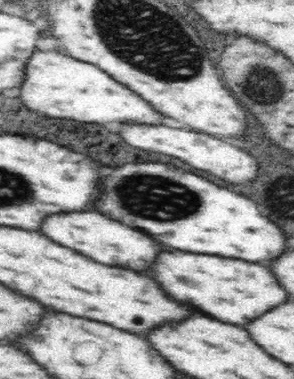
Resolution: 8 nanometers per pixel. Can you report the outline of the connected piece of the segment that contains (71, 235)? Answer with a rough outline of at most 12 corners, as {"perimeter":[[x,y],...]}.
{"perimeter":[[59,212],[41,234],[101,264],[141,270],[159,246],[99,212]]}

